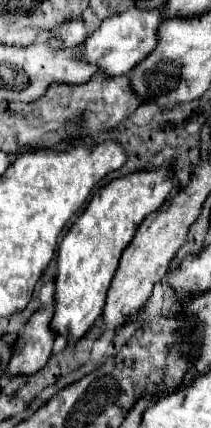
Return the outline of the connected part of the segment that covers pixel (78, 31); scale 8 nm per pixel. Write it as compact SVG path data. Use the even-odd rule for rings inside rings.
M74 18L72 22L66 22L62 24L56 32L52 32L54 38L62 38L62 42L66 46L76 46L80 44L84 38L86 38L86 28L84 28L84 22L82 18Z

